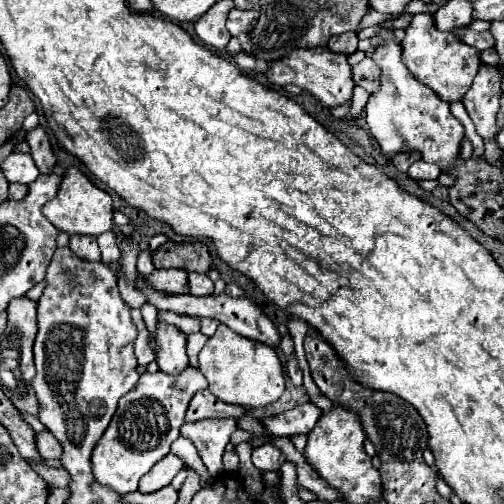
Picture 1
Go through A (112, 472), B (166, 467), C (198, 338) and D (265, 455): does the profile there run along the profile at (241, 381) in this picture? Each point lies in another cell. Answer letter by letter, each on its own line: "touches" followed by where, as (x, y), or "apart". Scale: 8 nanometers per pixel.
A: touches (205, 378)
B: apart
C: touches (199, 353)
D: apart

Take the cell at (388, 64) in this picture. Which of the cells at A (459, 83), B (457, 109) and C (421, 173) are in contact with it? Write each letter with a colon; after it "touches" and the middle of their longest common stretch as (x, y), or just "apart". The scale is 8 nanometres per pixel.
A: touches (418, 79)
B: touches (456, 118)
C: touches (432, 162)

